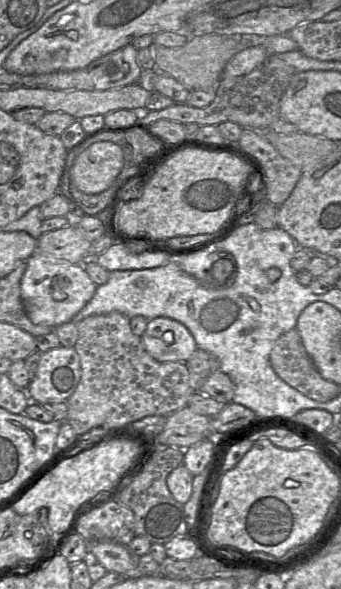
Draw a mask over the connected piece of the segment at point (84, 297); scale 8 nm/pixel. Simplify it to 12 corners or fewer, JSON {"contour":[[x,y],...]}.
{"contour":[[37,250],[22,303],[34,324],[71,321],[97,286],[82,264]]}

